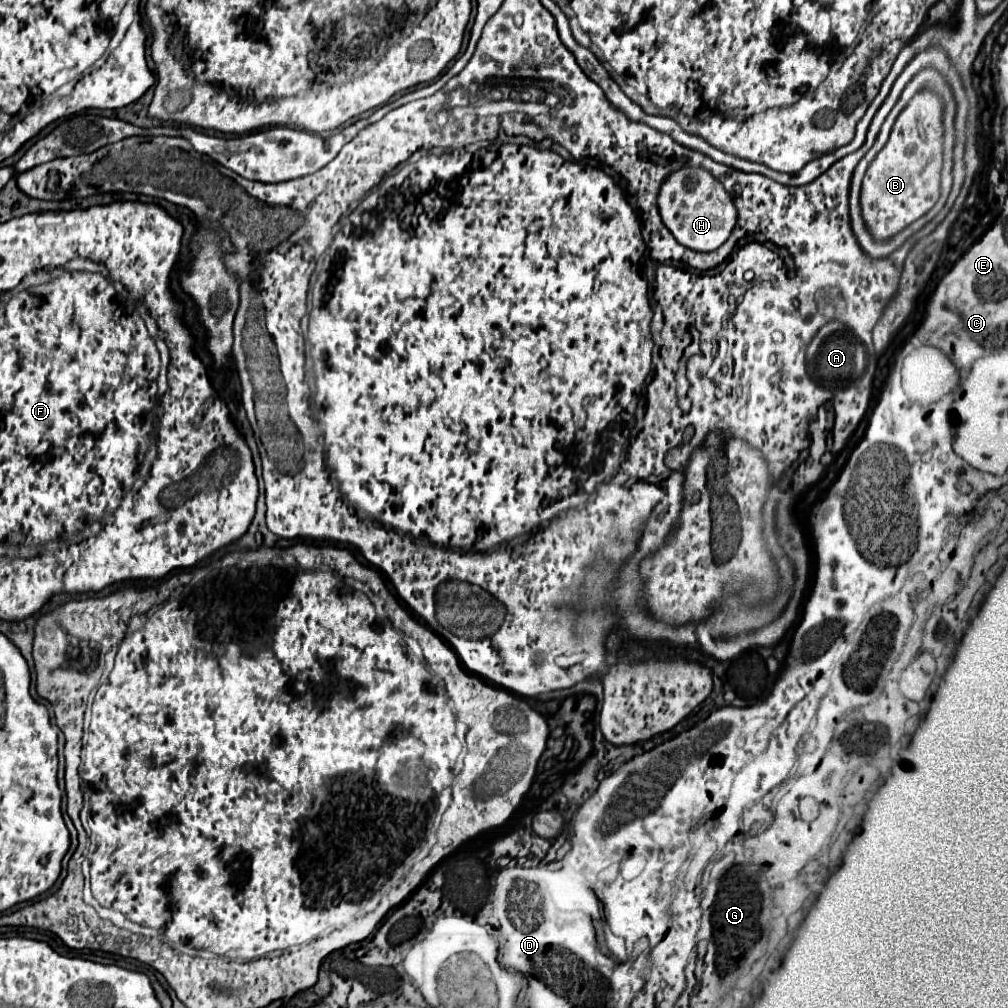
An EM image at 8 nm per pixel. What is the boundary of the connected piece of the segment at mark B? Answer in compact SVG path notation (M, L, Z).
M932 91L918 93L896 119L886 147L866 171L862 183L862 217L870 233L886 239L922 217L940 193L942 169L942 103Z

